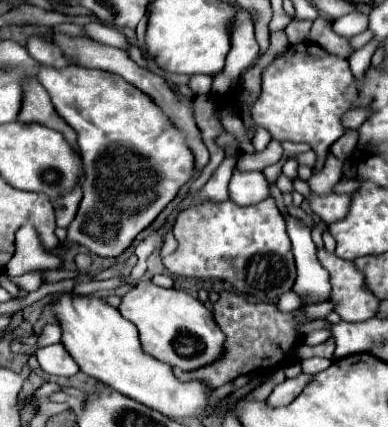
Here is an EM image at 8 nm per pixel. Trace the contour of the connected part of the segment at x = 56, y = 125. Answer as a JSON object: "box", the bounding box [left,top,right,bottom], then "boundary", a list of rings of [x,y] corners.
{"box":[18,80,78,152],"boundary":[[[26,80],[24,82],[24,104],[18,116],[20,122],[36,122],[36,124],[44,124],[48,128],[58,130],[68,144],[78,152],[78,144],[76,144],[76,132],[64,122],[64,118],[54,110],[52,100],[48,96],[48,92],[44,90],[44,86],[38,80]]]}

